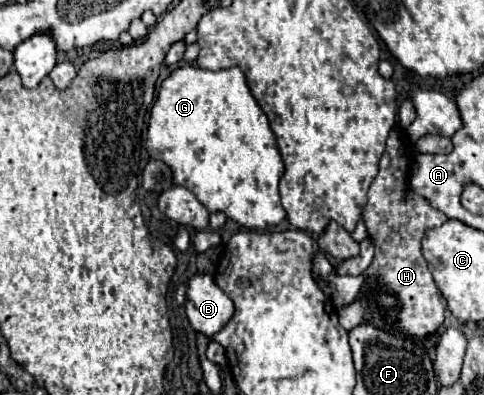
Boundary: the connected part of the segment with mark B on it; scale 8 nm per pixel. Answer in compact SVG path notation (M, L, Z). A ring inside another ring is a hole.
M194 275L188 281L186 315L194 331L216 335L234 315L234 303L218 289L212 275Z

